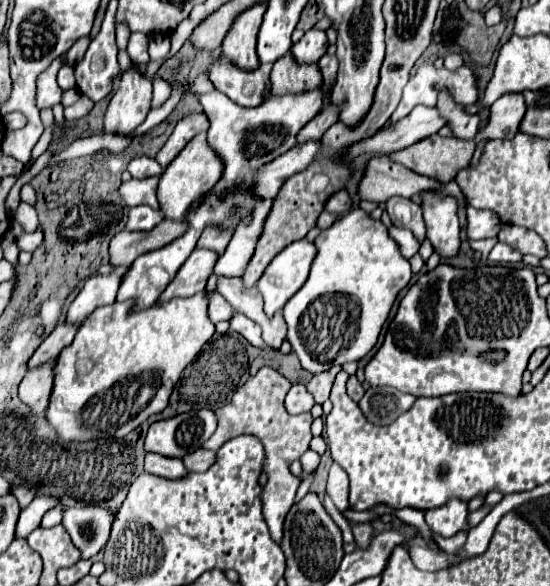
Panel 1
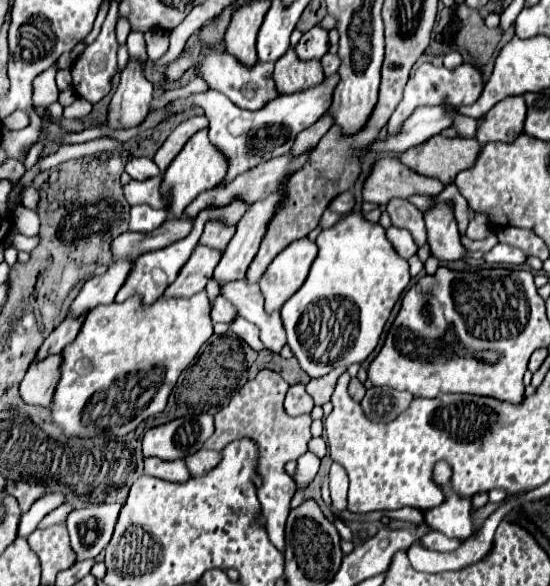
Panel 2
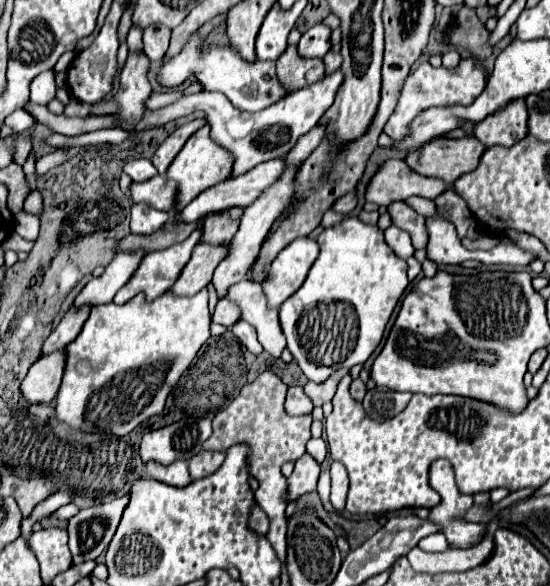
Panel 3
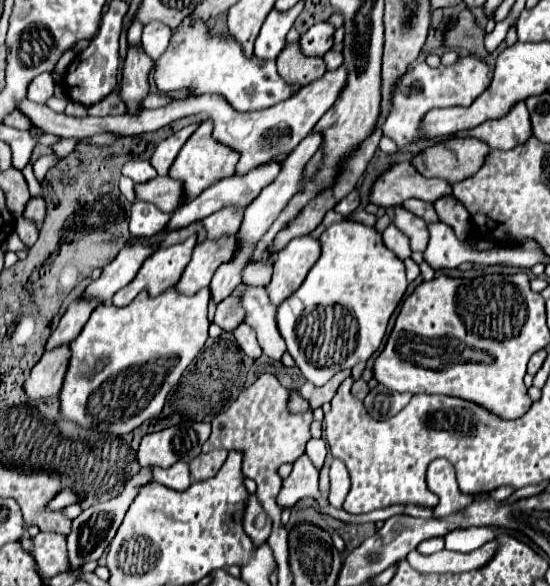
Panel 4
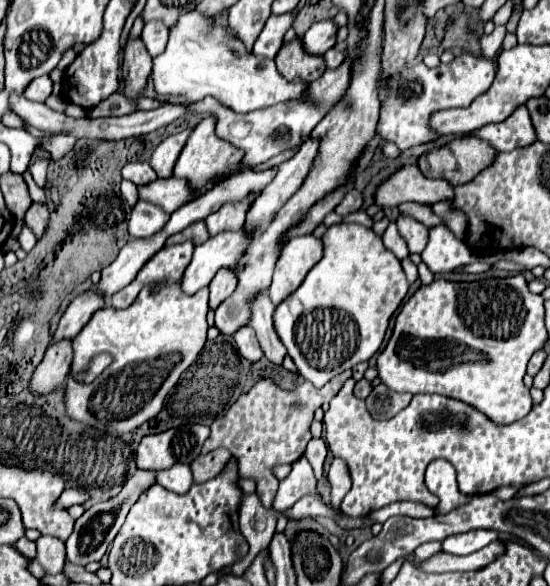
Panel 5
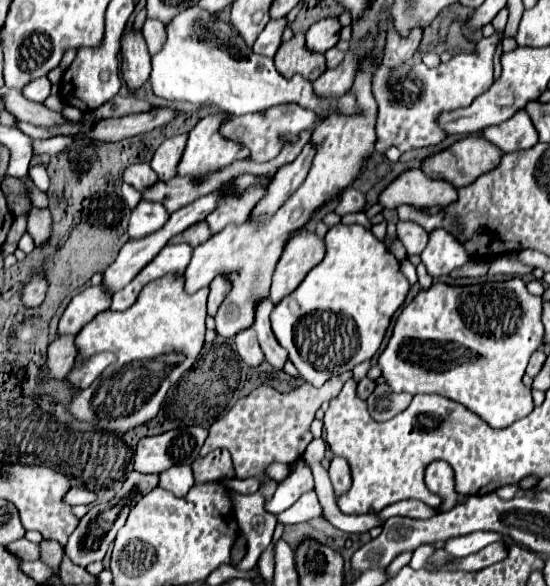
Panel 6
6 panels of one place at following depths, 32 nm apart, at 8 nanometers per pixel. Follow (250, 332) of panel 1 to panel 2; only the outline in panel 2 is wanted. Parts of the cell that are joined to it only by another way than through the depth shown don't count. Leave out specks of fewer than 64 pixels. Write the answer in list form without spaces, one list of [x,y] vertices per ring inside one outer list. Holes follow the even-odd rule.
[[[238,316],[238,318],[230,324],[230,328],[232,328],[232,332],[234,332],[238,338],[242,338],[252,350],[260,352],[260,350],[264,348],[262,342],[260,342],[260,338],[258,338],[258,328],[256,328],[254,324],[250,324],[248,320],[244,320],[242,316]]]

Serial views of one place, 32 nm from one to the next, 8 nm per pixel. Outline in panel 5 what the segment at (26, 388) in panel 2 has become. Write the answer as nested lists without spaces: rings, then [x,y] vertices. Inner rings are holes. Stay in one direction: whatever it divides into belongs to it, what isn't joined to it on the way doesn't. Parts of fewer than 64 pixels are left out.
[[[60,340],[48,346],[42,364],[36,368],[32,376],[32,392],[34,394],[50,394],[58,384],[62,384],[70,372],[72,364],[72,342]]]

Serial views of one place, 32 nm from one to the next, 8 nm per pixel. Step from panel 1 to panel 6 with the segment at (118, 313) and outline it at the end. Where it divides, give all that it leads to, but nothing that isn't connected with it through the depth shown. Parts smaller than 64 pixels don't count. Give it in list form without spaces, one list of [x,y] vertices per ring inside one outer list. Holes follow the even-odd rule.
[[[164,276],[150,282],[136,304],[124,312],[100,312],[76,334],[76,366],[94,352],[114,352],[116,362],[98,376],[90,388],[76,390],[70,412],[78,420],[94,420],[100,428],[126,432],[152,420],[172,384],[194,364],[206,334],[206,298],[208,288],[186,294],[184,276]]]

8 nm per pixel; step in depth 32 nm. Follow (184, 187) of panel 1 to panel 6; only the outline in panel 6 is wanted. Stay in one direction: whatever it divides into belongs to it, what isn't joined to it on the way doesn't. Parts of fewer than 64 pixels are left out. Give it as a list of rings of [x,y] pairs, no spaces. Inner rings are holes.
[[[208,114],[198,120],[198,124],[188,134],[188,144],[184,156],[178,164],[180,176],[204,176],[212,170],[220,170],[234,160],[248,158],[248,148],[240,148],[234,140],[220,136],[220,124],[226,114]]]

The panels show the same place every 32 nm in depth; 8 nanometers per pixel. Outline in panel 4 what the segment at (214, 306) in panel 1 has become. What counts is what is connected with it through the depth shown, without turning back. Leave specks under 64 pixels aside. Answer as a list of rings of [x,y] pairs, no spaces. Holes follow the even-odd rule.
[[[240,296],[228,297],[216,306],[213,322],[222,330],[231,332],[238,328],[245,319],[245,310],[242,307]]]

